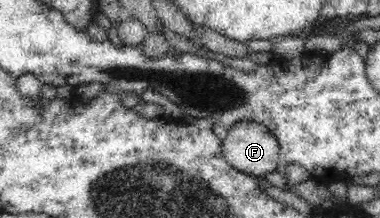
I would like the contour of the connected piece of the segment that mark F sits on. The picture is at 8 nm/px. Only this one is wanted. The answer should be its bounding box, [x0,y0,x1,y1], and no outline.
[221,121,281,177]

